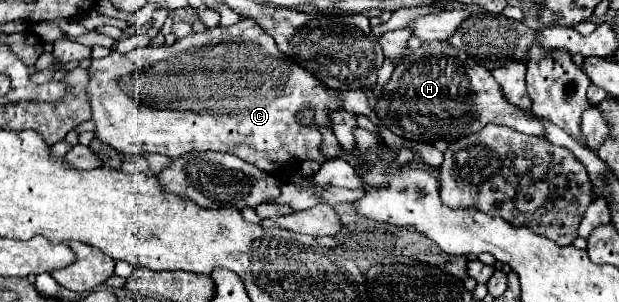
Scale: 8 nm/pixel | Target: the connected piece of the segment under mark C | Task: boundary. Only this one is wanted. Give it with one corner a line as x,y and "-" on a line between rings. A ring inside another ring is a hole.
242,18
232,26
218,26
202,34
190,34
176,40
172,46
146,46
128,54
110,52
104,58
92,58
86,72
86,96
92,106
94,134
100,142
124,154
158,152
178,158
192,150
214,150
234,154
270,174
282,172
290,160
302,162
304,158
312,158
322,164
326,158
320,154
318,128
330,124
326,110
342,108
334,96
292,58
286,58
282,52
268,54
268,34
248,18
-
306,106
314,110
310,126
298,124
298,112

